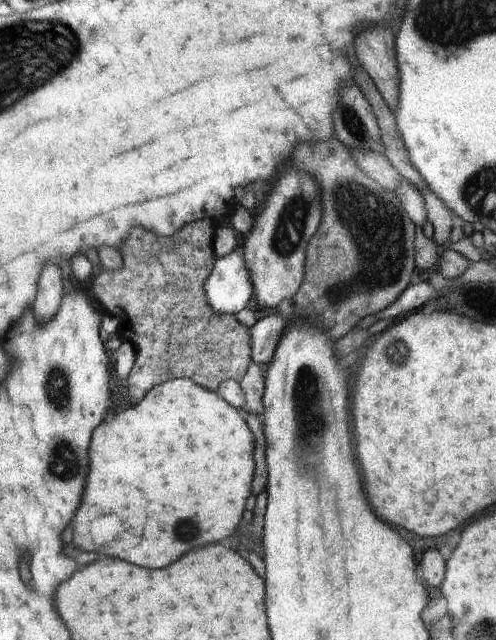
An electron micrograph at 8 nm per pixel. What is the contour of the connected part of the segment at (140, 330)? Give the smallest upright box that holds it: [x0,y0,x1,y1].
[92,219,252,392]

